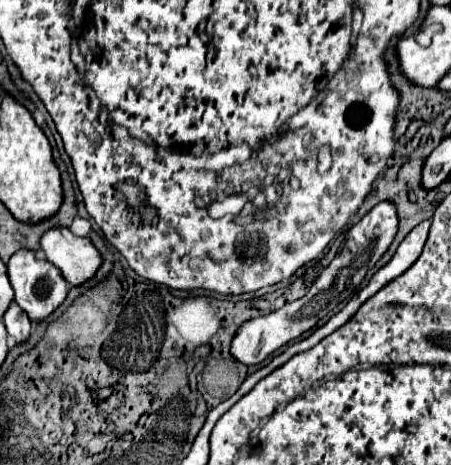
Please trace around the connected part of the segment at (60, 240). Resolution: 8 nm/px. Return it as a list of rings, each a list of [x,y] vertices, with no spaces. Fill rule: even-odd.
[[[56,226],[44,232],[40,238],[40,248],[44,256],[58,266],[62,276],[74,286],[92,278],[102,264],[102,258],[90,238],[76,236],[66,226]]]

